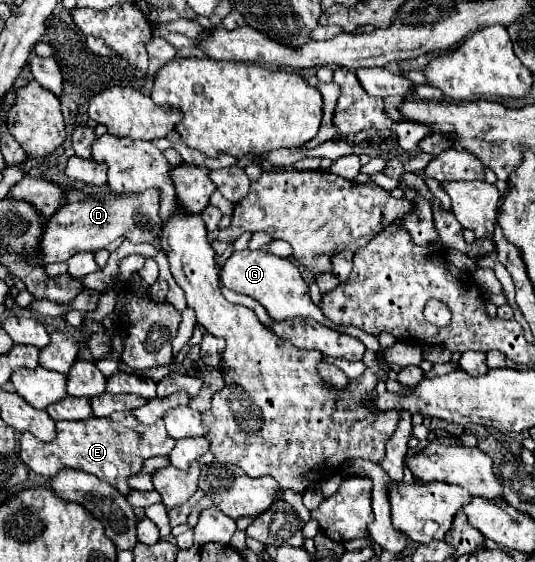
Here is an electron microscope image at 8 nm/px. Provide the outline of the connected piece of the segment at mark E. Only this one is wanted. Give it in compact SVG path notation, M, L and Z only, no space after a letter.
M115 413L103 419L91 417L87 421L59 421L57 437L51 443L43 443L31 433L23 433L19 439L19 457L31 471L41 477L51 479L63 469L77 469L107 481L121 495L129 495L133 489L127 485L127 479L141 473L145 459L155 455L169 455L173 447L175 439L167 435L163 421L145 427L133 417L133 413Z

